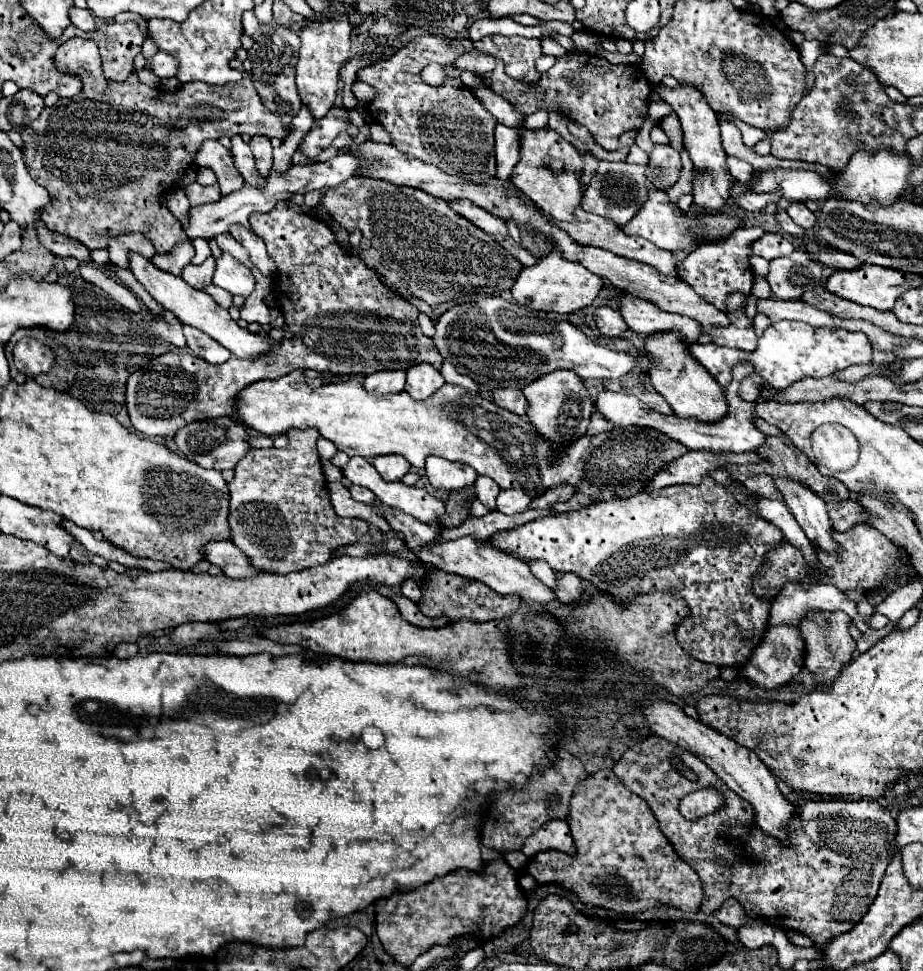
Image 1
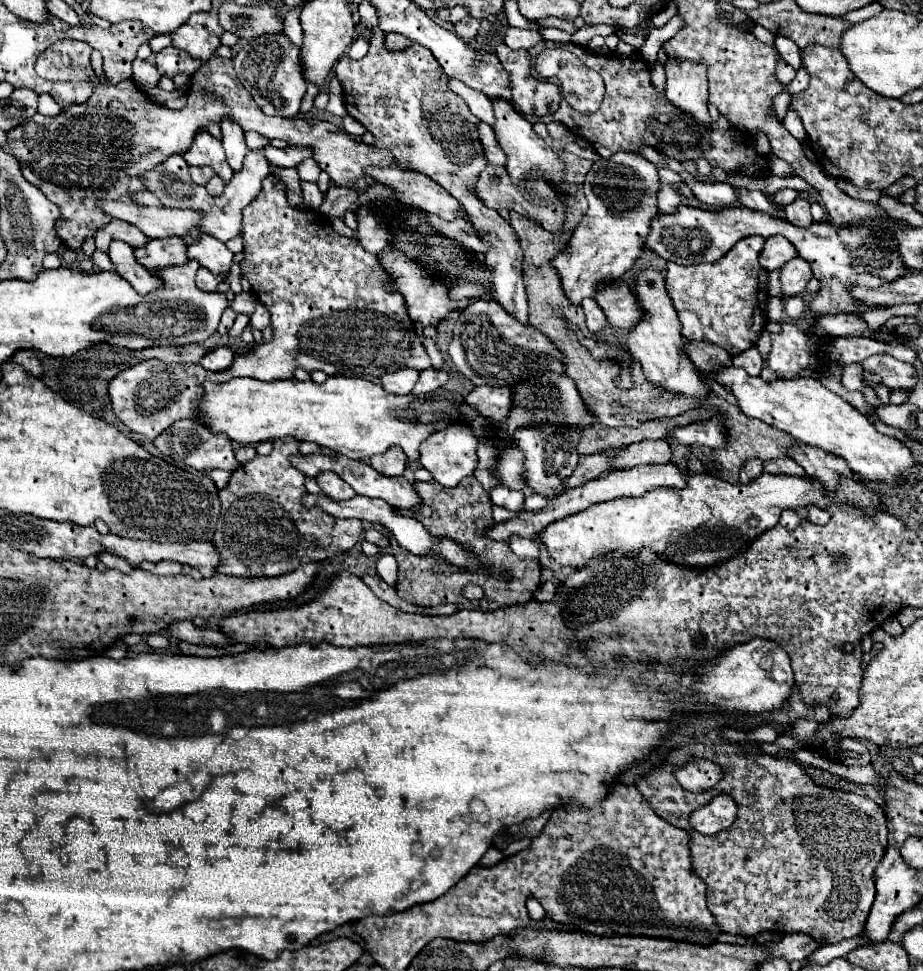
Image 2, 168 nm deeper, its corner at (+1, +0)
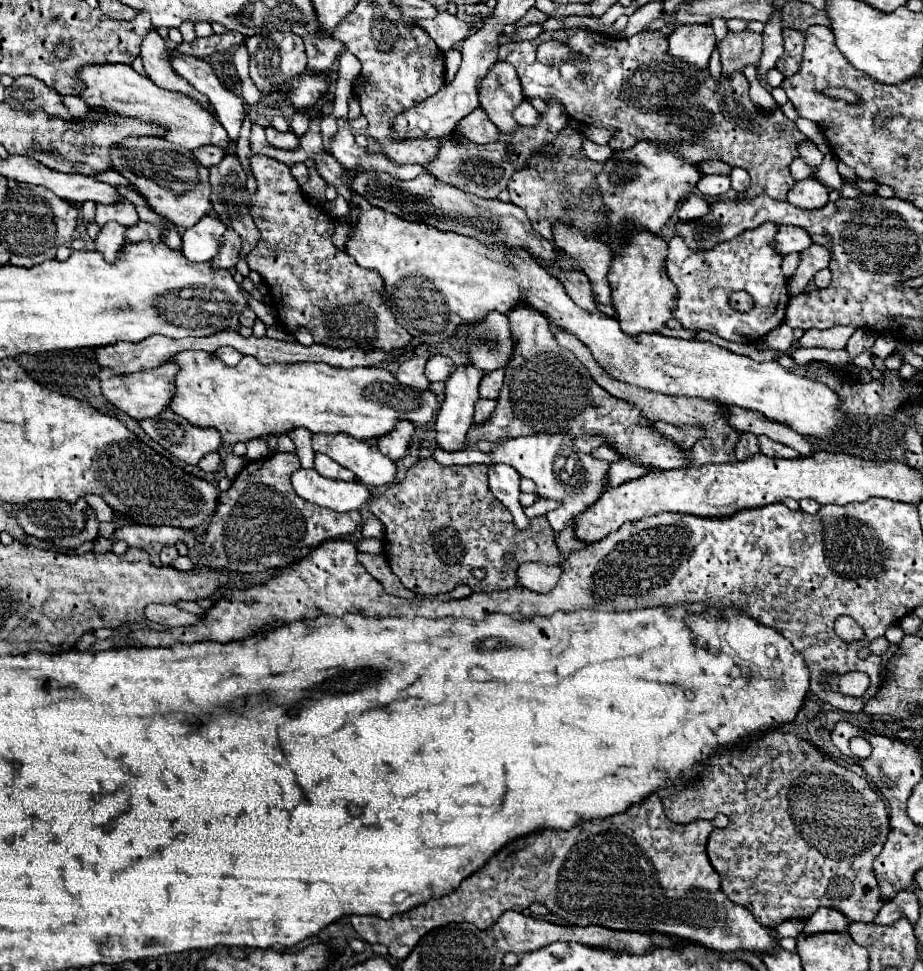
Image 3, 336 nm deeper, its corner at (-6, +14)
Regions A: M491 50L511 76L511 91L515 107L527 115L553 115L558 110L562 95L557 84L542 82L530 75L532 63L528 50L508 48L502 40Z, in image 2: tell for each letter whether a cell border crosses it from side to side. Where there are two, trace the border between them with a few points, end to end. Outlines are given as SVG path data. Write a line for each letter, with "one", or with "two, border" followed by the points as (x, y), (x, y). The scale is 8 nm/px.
A: one

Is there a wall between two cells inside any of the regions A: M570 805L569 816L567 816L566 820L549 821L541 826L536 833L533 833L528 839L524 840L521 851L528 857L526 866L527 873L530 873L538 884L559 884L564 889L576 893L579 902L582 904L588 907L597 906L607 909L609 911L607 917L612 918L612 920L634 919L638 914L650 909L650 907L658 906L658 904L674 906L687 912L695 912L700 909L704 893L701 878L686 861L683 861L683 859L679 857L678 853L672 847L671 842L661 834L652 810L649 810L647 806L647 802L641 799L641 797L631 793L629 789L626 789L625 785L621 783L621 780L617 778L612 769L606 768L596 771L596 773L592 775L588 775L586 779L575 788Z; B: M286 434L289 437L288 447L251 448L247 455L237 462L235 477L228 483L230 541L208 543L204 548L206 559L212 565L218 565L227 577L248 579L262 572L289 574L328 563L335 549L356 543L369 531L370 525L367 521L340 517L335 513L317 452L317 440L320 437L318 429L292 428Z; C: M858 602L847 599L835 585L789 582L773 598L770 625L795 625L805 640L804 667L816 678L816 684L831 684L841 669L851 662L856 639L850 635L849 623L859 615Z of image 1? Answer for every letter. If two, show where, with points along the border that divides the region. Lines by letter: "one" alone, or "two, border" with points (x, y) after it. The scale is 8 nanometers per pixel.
A: two, border (566, 820), (576, 851), (570, 855), (561, 850), (550, 849), (528, 858)
B: two, border (230, 541), (247, 556), (248, 560), (255, 567), (262, 571)
C: two, border (851, 620), (839, 608), (823, 609), (816, 607), (811, 608), (800, 619), (798, 626)

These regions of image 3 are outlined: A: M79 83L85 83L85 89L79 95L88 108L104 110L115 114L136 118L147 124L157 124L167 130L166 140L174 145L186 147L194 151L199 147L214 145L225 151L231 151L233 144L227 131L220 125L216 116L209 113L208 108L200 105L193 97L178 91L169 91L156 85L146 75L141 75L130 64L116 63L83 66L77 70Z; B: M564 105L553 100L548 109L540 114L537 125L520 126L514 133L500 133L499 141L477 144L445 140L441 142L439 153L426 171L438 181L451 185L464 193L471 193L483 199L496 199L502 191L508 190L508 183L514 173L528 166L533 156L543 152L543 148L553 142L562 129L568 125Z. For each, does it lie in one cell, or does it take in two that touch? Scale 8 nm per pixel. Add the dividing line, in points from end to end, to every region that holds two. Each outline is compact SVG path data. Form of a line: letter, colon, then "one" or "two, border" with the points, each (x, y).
A: one
B: one

